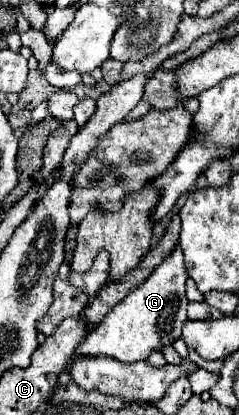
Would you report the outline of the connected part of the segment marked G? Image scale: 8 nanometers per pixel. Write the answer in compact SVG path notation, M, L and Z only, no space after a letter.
M180 245L172 249L172 255L152 271L152 275L132 291L132 295L126 295L112 311L98 323L96 329L92 329L86 337L86 341L78 347L76 357L80 355L108 355L124 363L132 361L144 361L150 351L160 351L160 347L170 345L176 337L180 337L182 323L186 317L186 305L190 303L184 293L184 283L188 275L184 269L184 259Z

